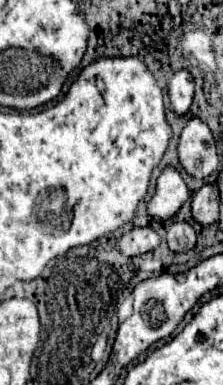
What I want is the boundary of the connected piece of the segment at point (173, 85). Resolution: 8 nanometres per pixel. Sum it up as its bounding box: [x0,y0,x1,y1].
[168,70,194,114]

